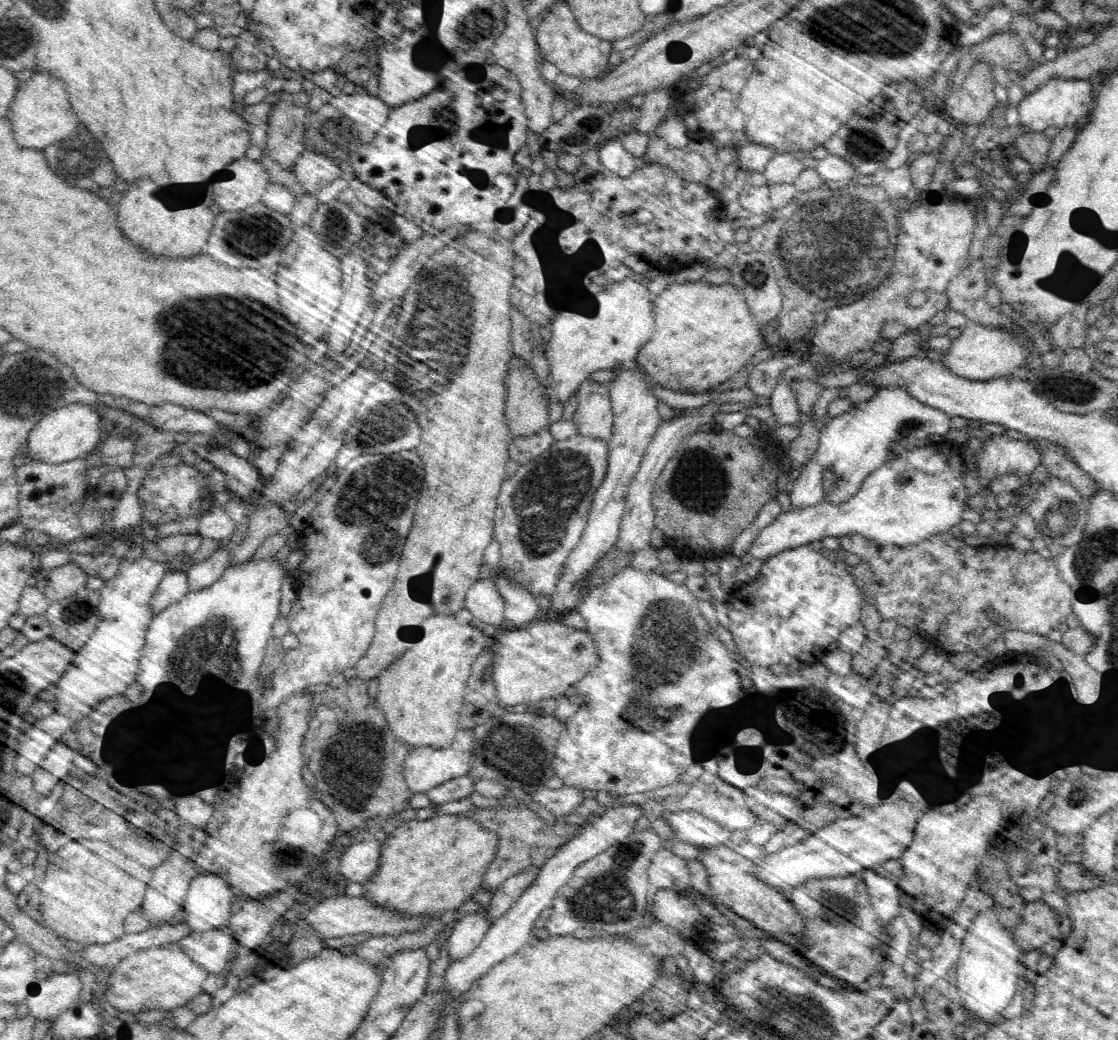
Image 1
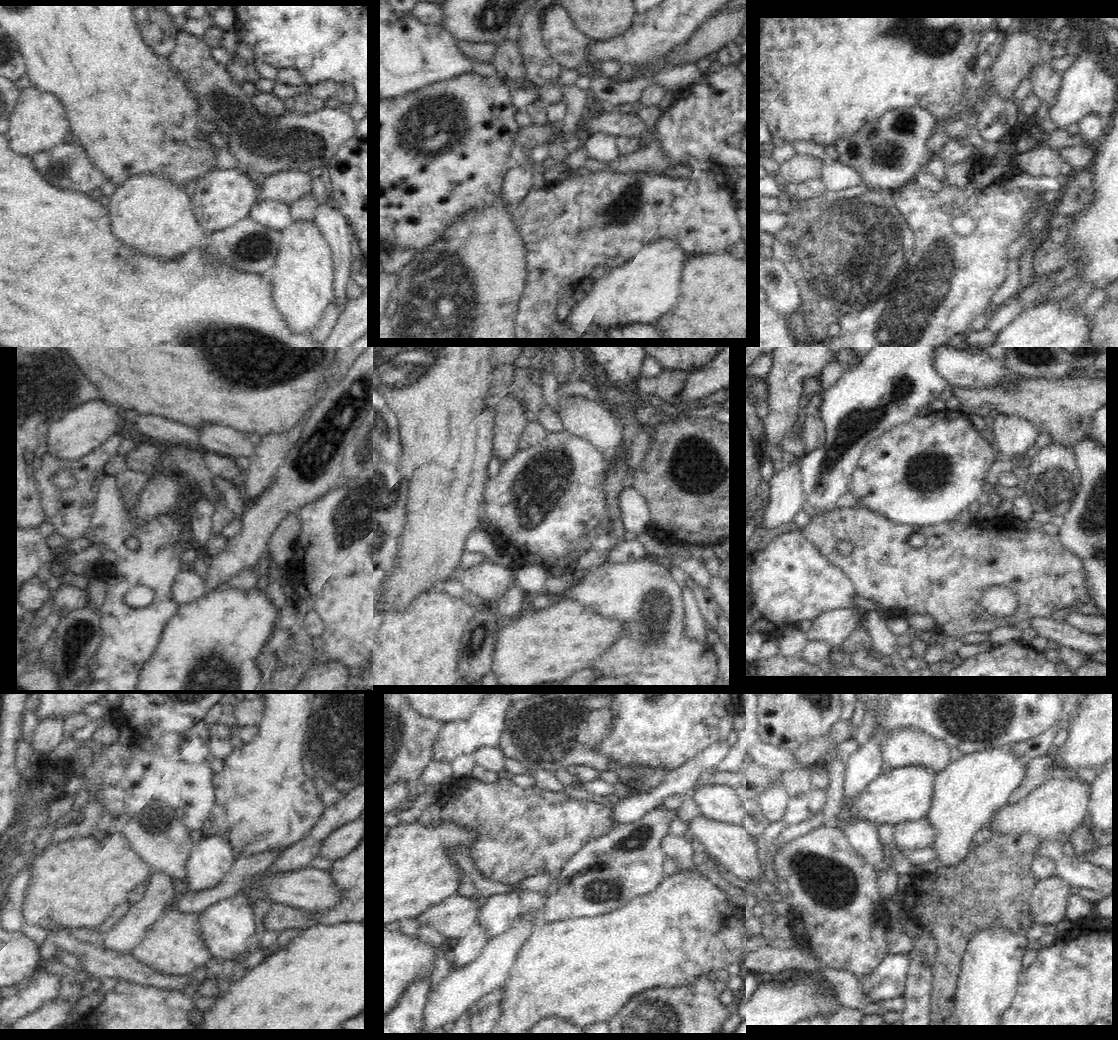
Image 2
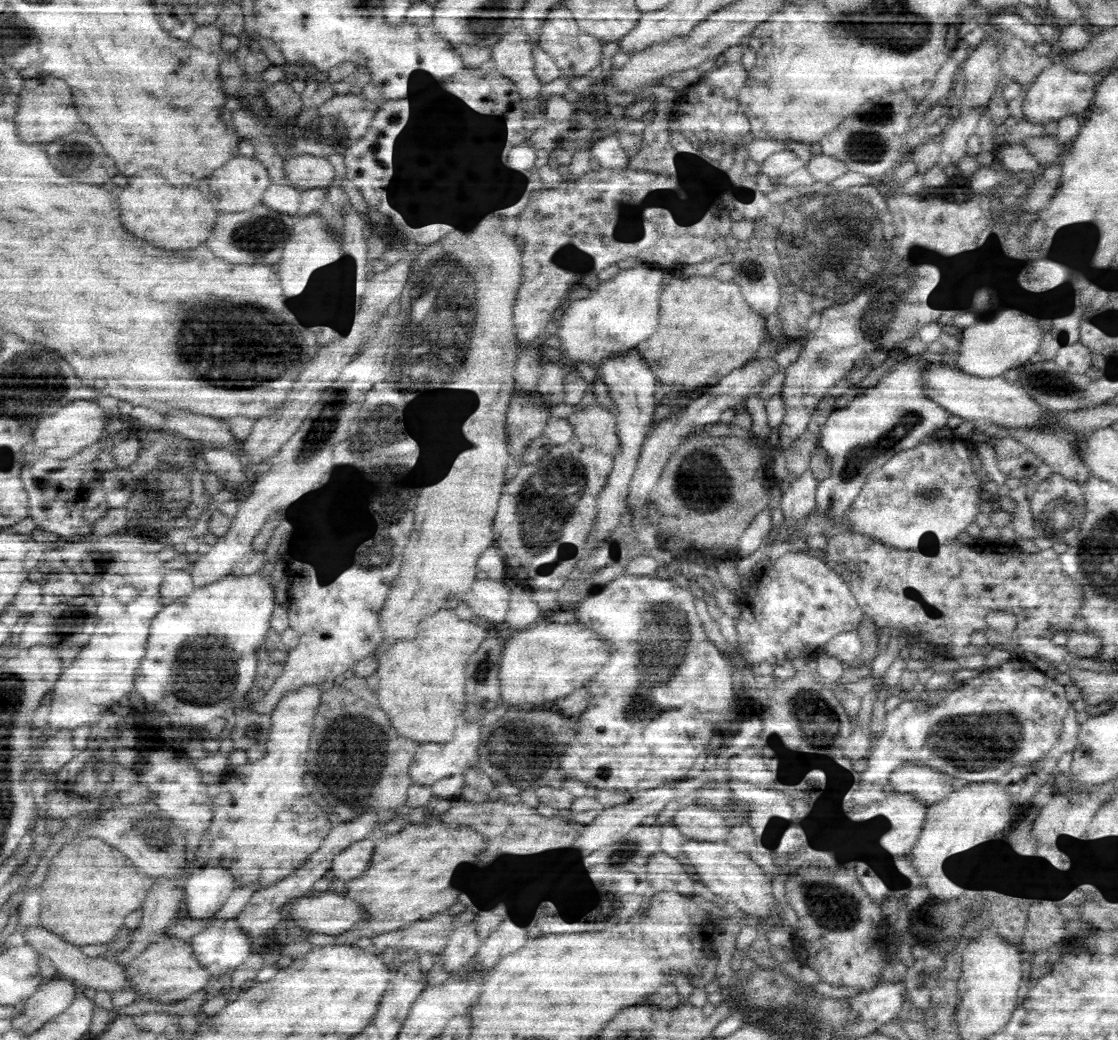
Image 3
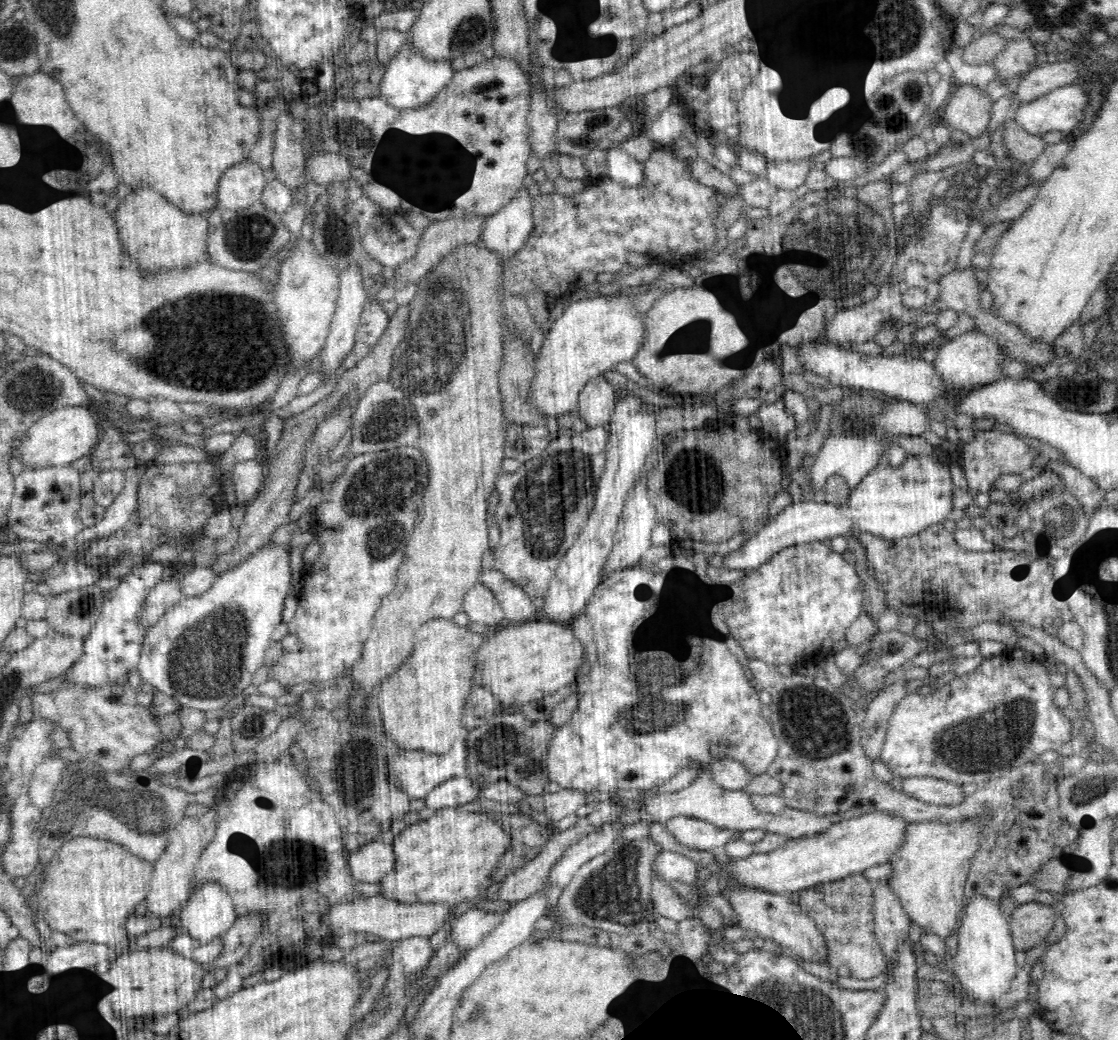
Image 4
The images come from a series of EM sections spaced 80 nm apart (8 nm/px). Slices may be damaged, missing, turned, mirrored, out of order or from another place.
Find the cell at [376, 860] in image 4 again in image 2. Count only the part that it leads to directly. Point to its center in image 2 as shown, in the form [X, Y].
[339, 844]

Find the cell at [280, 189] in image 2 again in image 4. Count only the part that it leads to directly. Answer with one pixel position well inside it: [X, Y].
[328, 169]

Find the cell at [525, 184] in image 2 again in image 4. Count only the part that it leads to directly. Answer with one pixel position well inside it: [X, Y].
[507, 231]

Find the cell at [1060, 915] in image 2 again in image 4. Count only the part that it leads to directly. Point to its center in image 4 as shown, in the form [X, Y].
[1032, 925]

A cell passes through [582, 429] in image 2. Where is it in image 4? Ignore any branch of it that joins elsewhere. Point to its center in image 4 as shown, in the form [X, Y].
[596, 404]

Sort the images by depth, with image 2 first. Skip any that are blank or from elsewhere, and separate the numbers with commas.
2, 3, 1, 4

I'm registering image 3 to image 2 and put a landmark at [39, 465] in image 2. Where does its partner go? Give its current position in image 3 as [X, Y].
[30, 460]

